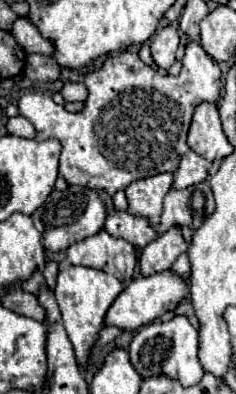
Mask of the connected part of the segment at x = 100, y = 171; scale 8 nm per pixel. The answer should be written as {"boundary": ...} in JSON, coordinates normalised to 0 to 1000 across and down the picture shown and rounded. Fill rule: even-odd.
{"boundary":[[[814,102],[784,122],[771,150],[771,178],[754,193],[712,193],[695,183],[644,178],[585,147],[576,127],[525,127],[508,137],[458,142],[424,178],[398,178],[364,193],[373,249],[364,274],[331,289],[288,289],[225,251],[169,234],[119,234],[76,254],[76,279],[102,299],[136,310],[153,325],[153,355],[229,350],[263,365],[246,442],[288,467],[373,472],[381,482],[441,482],[466,497],[500,482],[525,482],[542,467],[636,452],[686,437],[746,437],[763,401],[797,386],[788,335],[814,305],[814,289],[839,264],[932,254],[932,173],[898,142],[864,132],[864,122]]]}

